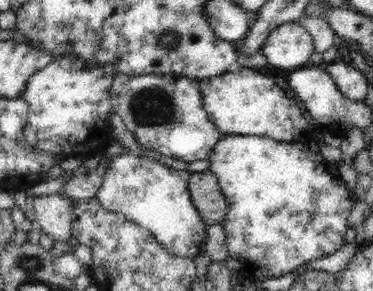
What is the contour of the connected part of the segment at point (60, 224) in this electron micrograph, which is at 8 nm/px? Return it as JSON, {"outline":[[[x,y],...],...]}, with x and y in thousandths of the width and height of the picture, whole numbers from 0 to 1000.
{"outline":[[[75,656],[80,715],[94,732],[91,766],[107,794],[147,828],[185,828],[196,814],[198,691],[174,670],[86,674]]]}

